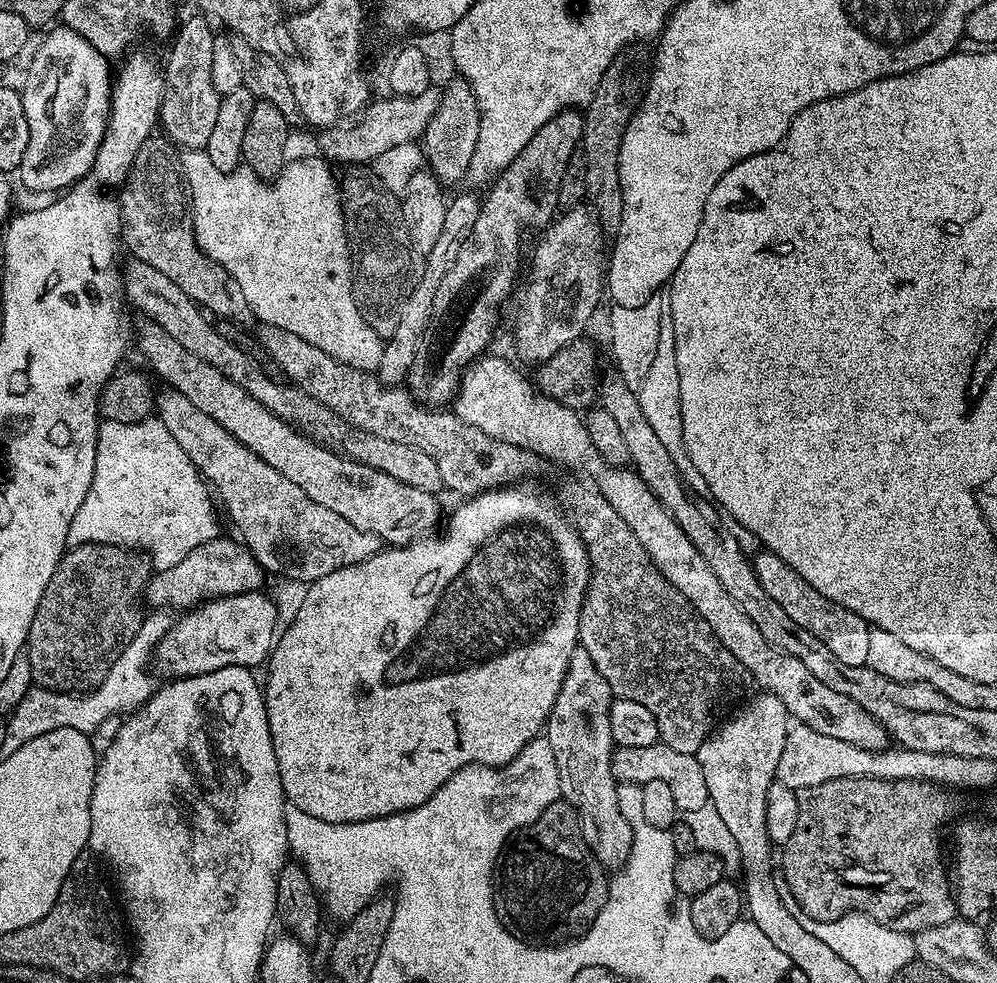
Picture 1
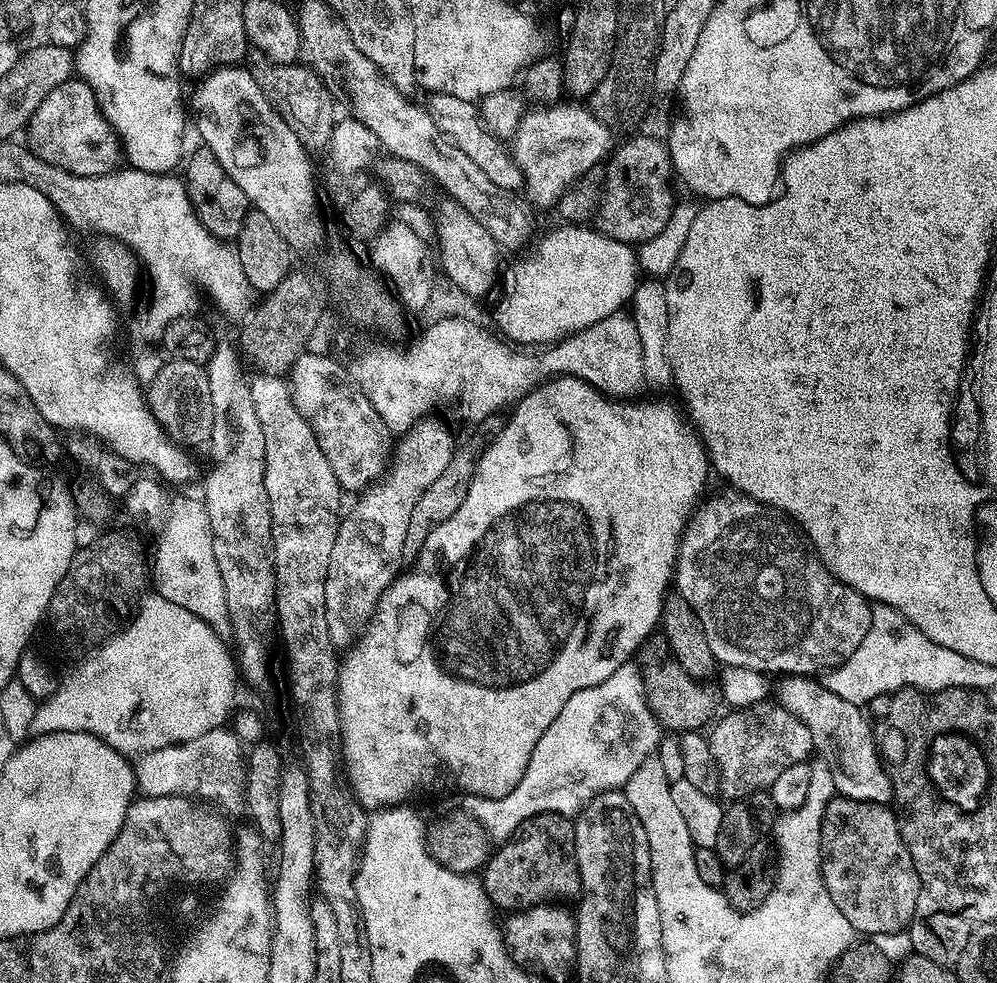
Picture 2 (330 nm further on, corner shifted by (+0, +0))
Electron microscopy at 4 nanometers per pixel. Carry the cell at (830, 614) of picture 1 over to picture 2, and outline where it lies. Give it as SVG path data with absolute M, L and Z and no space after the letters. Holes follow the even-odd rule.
M731 486L725 487L725 489L725 492L720 492L717 496L710 497L711 495L709 495L697 507L687 528L684 529L684 535L680 538L680 552L676 555L676 570L674 573L675 591L690 606L690 610L698 618L698 622L702 622L702 630L706 634L710 654L714 654L716 663L720 666L745 667L746 670L754 670L765 674L789 672L787 675L792 678L808 678L813 675L811 672L820 674L825 670L837 668L843 660L850 658L850 654L854 654L854 650L858 650L858 646L862 646L862 638L866 638L866 630L870 630L872 604L858 590L842 583L820 561L820 555L816 553L811 540L801 532L799 524L791 516L785 516L777 508L772 508L769 504L763 504L746 494L737 492Z

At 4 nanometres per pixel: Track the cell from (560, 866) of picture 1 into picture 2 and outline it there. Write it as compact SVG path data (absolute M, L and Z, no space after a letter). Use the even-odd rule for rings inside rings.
M540 812L537 816L522 822L516 833L509 836L492 852L488 863L482 869L482 883L489 905L493 909L501 908L504 914L515 914L525 908L533 908L539 904L555 901L557 898L564 898L560 896L579 897L580 871L574 846L575 829L576 825L569 817L560 816L556 812Z

